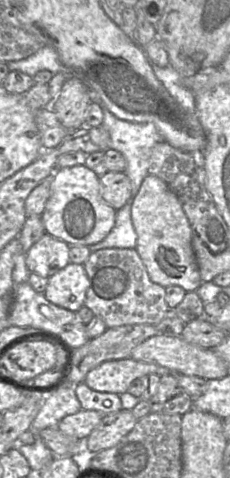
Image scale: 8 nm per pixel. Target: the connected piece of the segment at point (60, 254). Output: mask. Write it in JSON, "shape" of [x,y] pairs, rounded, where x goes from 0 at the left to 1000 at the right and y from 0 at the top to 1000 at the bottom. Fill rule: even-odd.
{"shape":[[[196,487],[113,529],[113,556],[130,569],[213,582],[300,548],[304,513]]]}

